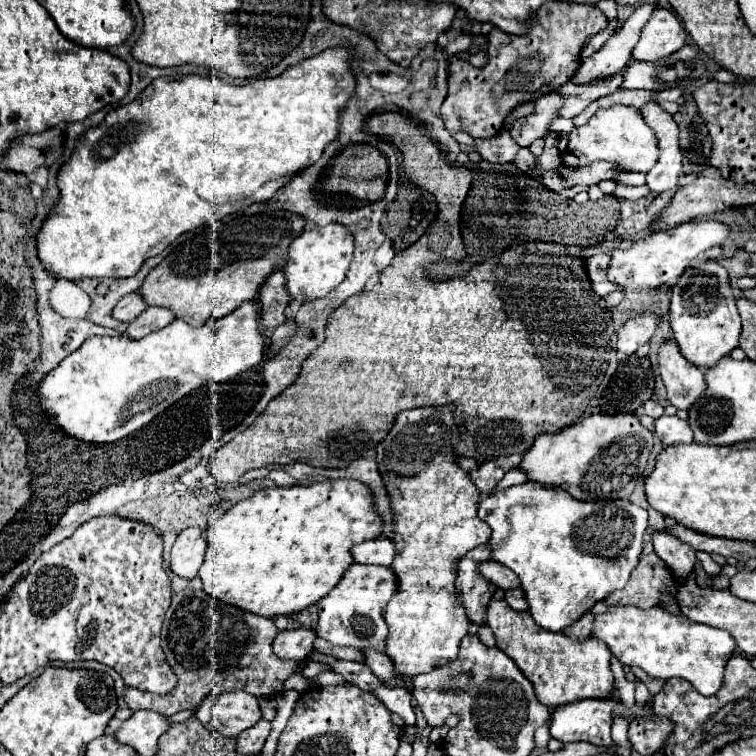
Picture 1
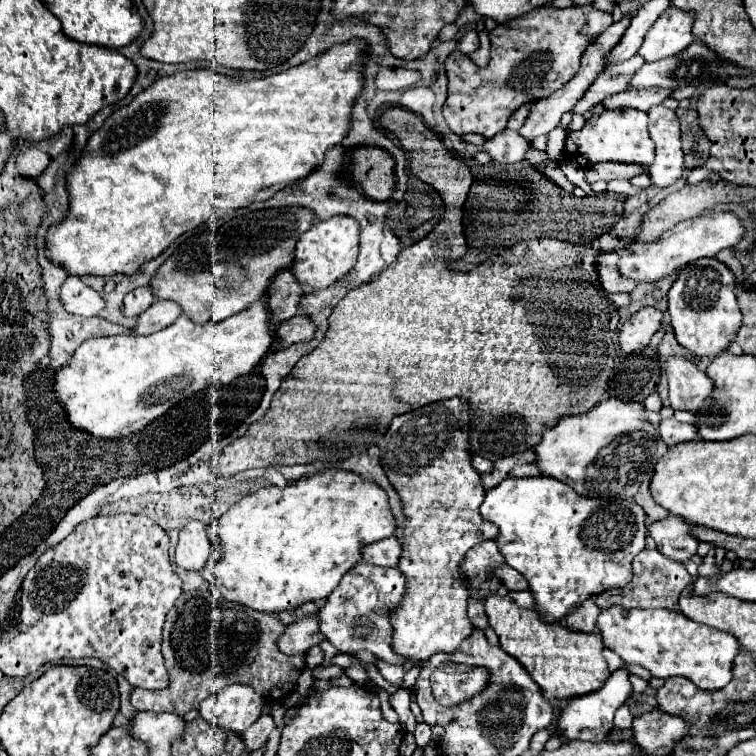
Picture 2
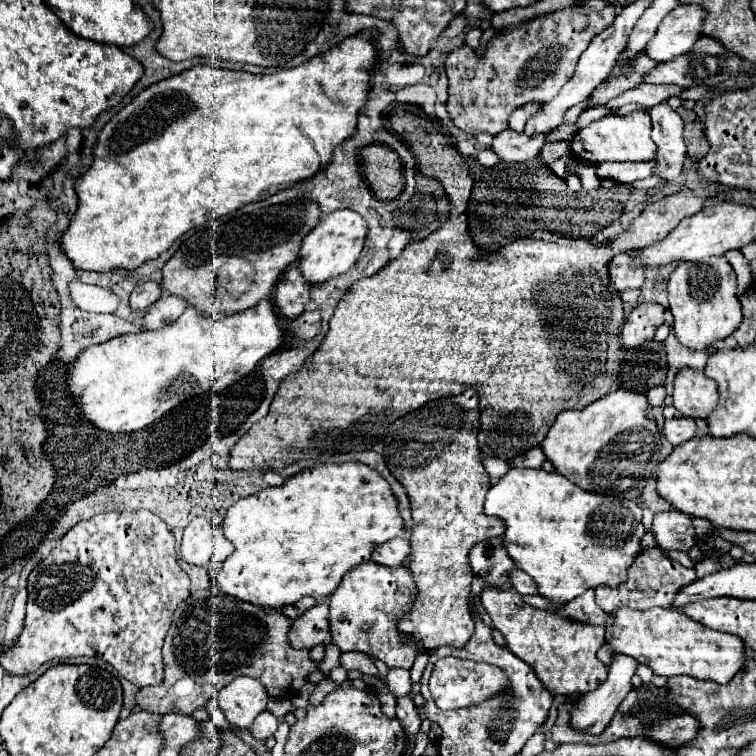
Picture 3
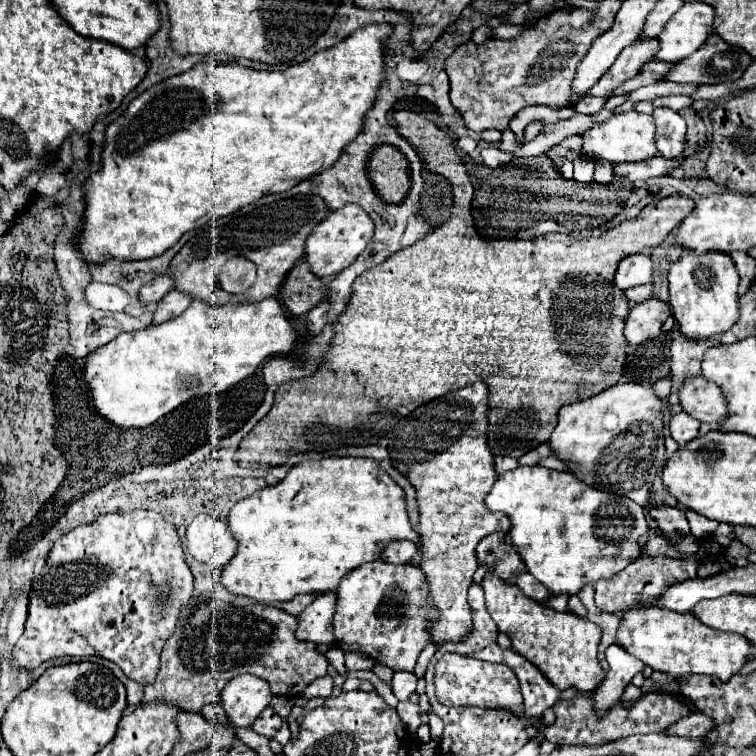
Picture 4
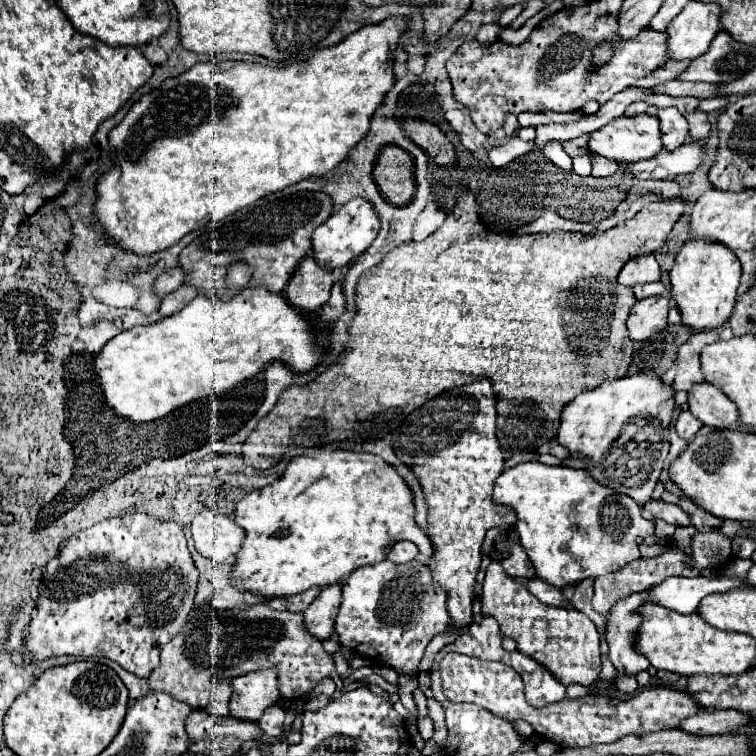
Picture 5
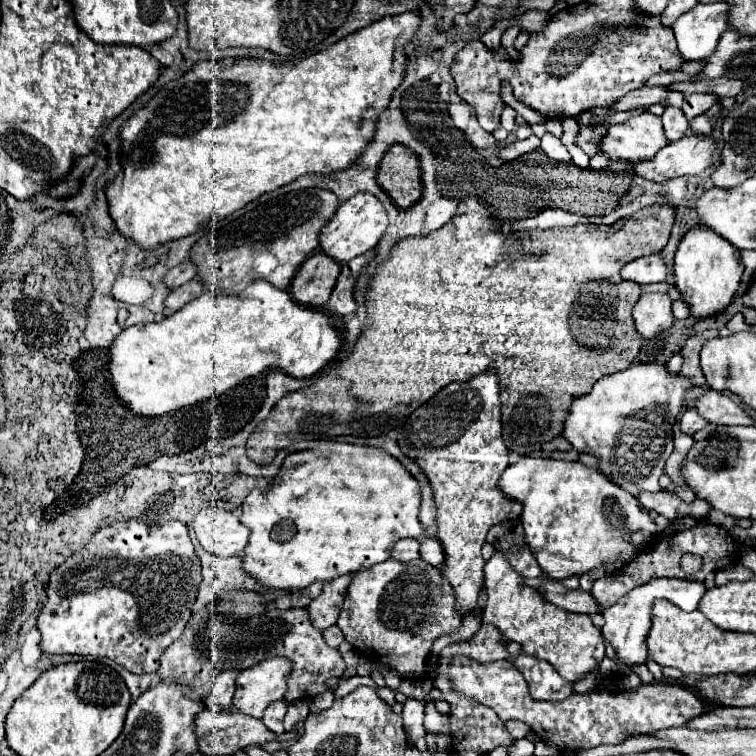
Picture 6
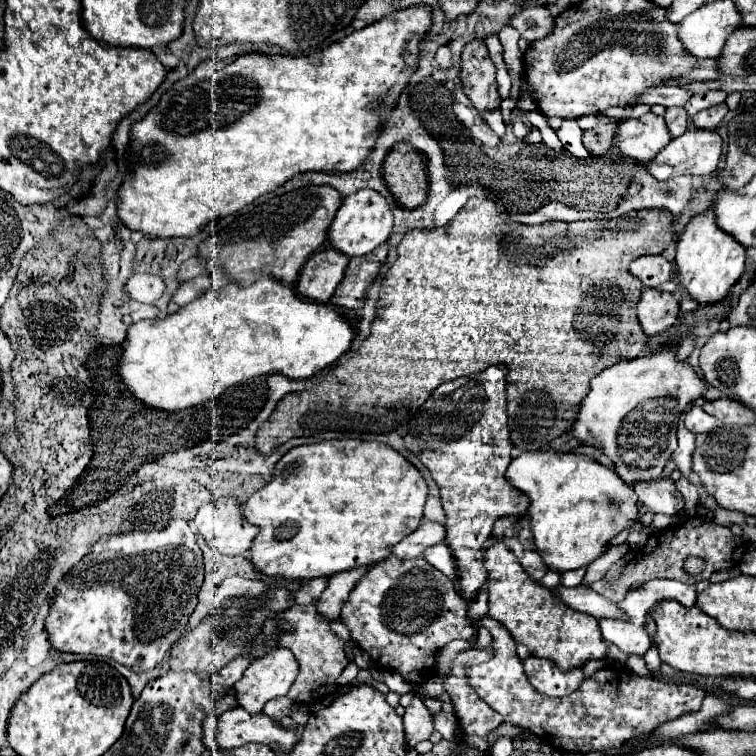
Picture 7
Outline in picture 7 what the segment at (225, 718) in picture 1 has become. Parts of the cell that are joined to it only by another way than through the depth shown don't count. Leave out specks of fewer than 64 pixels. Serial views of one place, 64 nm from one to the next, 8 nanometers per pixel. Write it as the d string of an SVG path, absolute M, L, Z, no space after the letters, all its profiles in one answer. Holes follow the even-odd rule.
M286 648L272 650L268 656L254 660L236 682L238 706L250 714L260 714L268 700L288 694L296 674L296 658Z

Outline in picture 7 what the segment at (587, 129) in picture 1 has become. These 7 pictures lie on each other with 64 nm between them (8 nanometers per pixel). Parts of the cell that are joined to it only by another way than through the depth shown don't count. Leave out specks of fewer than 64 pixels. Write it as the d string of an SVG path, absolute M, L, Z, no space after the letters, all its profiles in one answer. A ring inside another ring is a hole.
M648 112L640 118L628 118L616 128L614 148L626 158L646 164L670 140L672 138L666 134L666 122L662 122L662 116Z

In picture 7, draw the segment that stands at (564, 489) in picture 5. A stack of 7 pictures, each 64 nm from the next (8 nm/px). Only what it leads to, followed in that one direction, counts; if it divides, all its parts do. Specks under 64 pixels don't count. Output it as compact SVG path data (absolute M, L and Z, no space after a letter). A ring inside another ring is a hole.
M522 452L508 466L506 480L528 496L528 520L536 550L542 562L560 574L588 566L608 550L616 534L640 522L636 492L610 466L602 466L590 456Z

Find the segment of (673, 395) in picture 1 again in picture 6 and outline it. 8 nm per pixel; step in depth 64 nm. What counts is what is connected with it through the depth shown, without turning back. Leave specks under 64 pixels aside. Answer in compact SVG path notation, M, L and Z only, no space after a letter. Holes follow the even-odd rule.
M708 390L704 396L696 398L696 406L698 414L710 422L710 424L742 424L742 426L750 426L754 424L754 420L728 396L716 392L716 390Z

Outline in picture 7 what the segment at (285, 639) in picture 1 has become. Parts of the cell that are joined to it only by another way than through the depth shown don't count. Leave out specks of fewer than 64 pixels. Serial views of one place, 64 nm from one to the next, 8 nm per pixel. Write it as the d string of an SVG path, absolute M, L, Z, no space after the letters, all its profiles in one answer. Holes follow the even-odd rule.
M366 566L358 570L346 570L342 574L336 574L334 578L328 578L328 586L322 592L320 600L316 602L316 610L324 620L336 620L340 616L340 610L350 594L350 590L356 586L356 582L362 578Z

